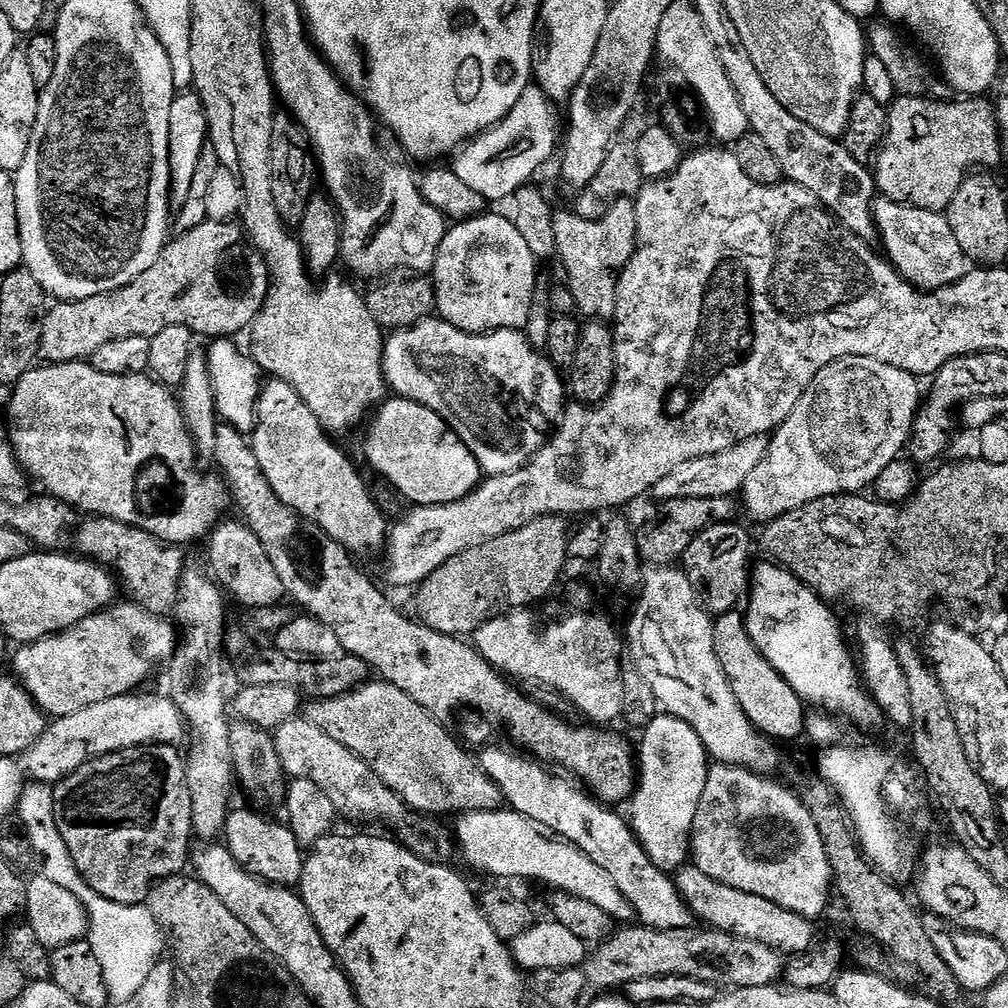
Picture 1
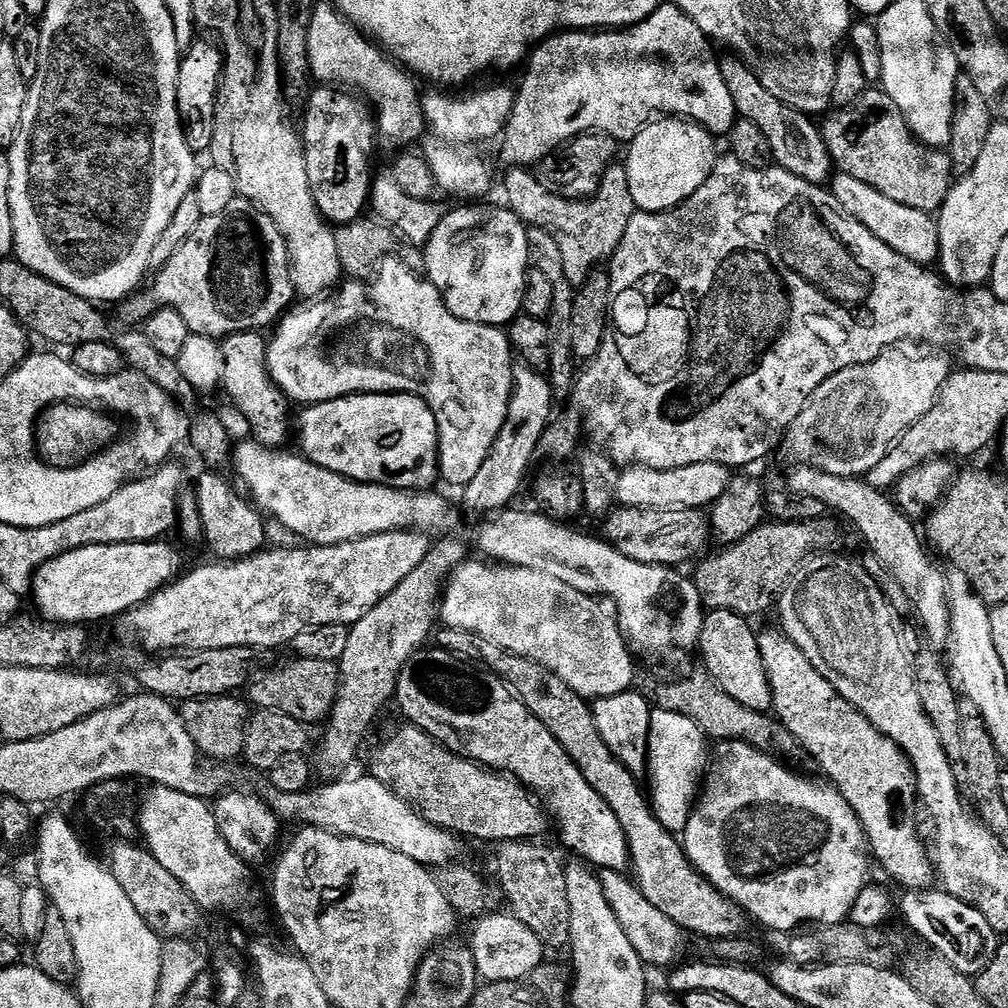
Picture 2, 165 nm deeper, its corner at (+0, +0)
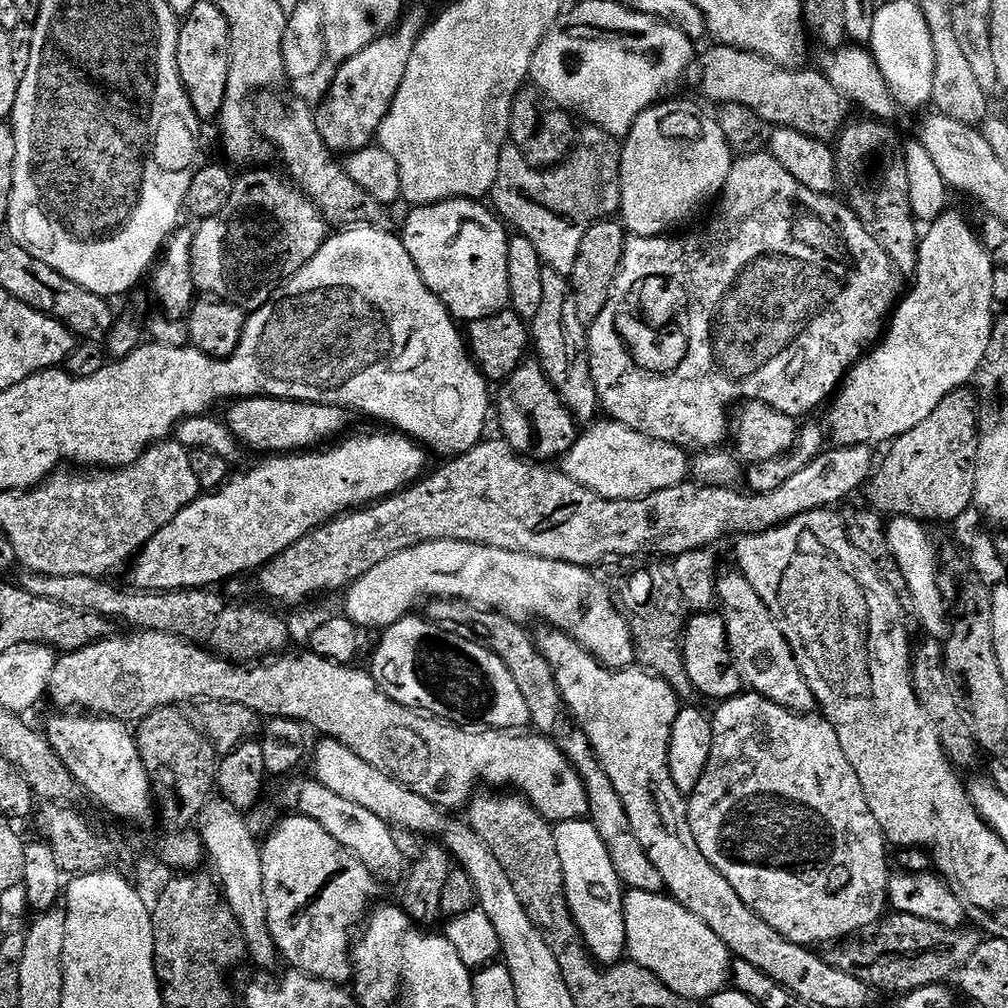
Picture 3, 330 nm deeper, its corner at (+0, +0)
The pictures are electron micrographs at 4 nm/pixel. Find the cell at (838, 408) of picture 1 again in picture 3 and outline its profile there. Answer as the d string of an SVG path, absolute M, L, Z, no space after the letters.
M945 210L938 219L931 221L931 223L927 225L928 233L926 233L925 236L923 233L922 239L918 244L916 270L914 273L914 279L916 279L916 281L912 284L912 293L910 293L909 296L907 293L907 295L899 301L898 307L891 317L890 327L883 337L882 343L879 346L873 347L863 359L853 364L850 371L845 375L842 383L839 385L838 391L831 401L831 404L833 403L832 413L829 414L828 420L826 419L827 427L830 429L830 440L833 445L849 448L855 444L876 445L882 443L883 440L885 440L885 442L891 442L895 440L896 437L906 434L906 430L914 430L914 426L918 426L918 422L926 422L926 418L930 418L930 414L934 414L934 406L938 406L938 402L942 402L942 398L946 398L946 394L950 394L955 388L963 388L971 385L973 381L975 381L976 372L982 366L982 358L986 358L986 350L990 346L990 334L992 333L994 323L994 311L992 312L992 306L994 307L997 303L994 296L994 276L996 268L994 267L992 256L981 240L981 233L977 231L975 227L972 229L971 222L968 221L962 213L952 211L953 210Z

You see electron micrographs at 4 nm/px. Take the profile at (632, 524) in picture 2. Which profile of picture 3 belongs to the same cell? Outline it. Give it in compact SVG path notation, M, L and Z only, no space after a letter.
M502 438L485 439L483 442L476 444L464 455L449 459L432 477L421 479L419 482L399 491L394 496L387 497L375 504L370 504L355 510L349 510L334 520L320 528L313 528L312 531L306 533L301 540L294 542L294 546L290 546L282 554L278 554L273 560L265 564L259 569L260 588L272 600L277 600L280 604L300 604L307 596L316 596L319 592L334 592L338 588L347 589L358 578L362 578L362 574L366 574L370 570L374 570L374 566L378 566L378 562L386 562L386 558L390 558L394 554L398 554L407 548L413 548L419 544L425 544L431 540L461 540L462 542L470 542L471 544L481 544L482 546L490 546L491 548L501 548L502 550L510 550L511 552L525 552L531 556L538 558L546 558L547 560L561 560L567 564L578 564L581 566L596 566L601 560L608 556L617 556L618 554L626 554L627 556L654 556L657 558L675 558L693 552L699 548L707 549L708 544L716 544L723 536L735 537L737 534L751 534L754 532L765 532L771 528L777 528L779 524L786 524L795 516L801 516L807 512L813 512L819 508L828 510L833 506L840 506L847 496L852 496L861 491L871 480L874 471L874 460L872 464L873 449L866 444L855 444L849 448L832 446L827 449L818 458L814 458L814 462L810 462L810 466L806 466L802 470L798 470L794 474L794 478L786 478L786 482L782 482L782 486L778 486L778 490L770 490L763 494L745 494L743 491L736 491L733 487L725 486L723 488L714 488L711 486L701 486L695 482L685 482L678 488L667 488L666 490L658 490L654 494L650 494L641 500L607 500L598 494L594 494L586 486L582 486L578 482L574 482L574 478L567 476L563 470L552 469L552 466L545 466L540 462L533 462L527 458L521 458L508 443Z

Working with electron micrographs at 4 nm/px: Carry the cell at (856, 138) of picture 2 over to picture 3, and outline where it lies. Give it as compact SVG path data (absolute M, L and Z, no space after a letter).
M725 44L712 46L712 49L701 60L699 57L698 68L699 64L700 88L704 91L706 99L713 100L713 105L716 106L730 102L742 102L742 106L750 106L750 110L754 110L754 114L758 114L758 118L762 118L765 125L776 128L793 128L810 138L828 142L831 141L832 135L833 139L845 127L849 119L847 118L848 106L850 107L849 98L828 81L823 71L804 72L808 70L784 68L781 64L767 60L764 56L731 48Z

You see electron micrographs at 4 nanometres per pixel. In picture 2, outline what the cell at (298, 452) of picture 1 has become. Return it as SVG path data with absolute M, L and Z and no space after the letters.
M259 331L238 332L225 336L222 340L224 349L224 379L222 388L232 395L236 408L248 419L248 424L256 428L254 439L267 448L280 448L288 440L288 431L294 428L293 421L288 421L290 401L284 391L272 380L268 372L268 345Z

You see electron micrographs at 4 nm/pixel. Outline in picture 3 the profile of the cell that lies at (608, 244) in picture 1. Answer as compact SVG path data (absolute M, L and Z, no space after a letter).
M595 126L579 129L578 143L571 156L554 168L533 168L519 148L506 146L498 158L498 178L490 193L490 204L509 225L516 227L519 235L534 242L547 267L568 278L574 270L586 230L600 220L615 217L620 211L621 162L621 141Z

